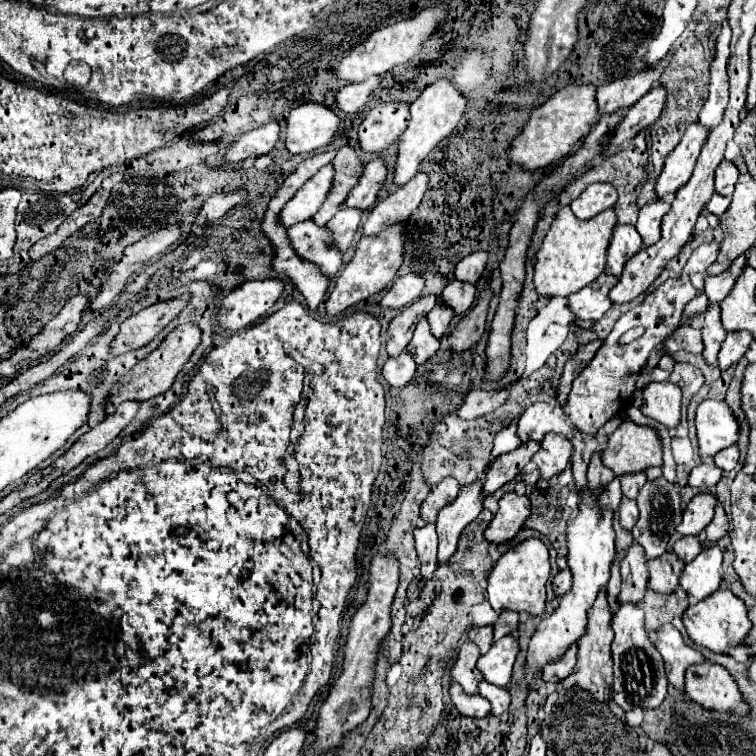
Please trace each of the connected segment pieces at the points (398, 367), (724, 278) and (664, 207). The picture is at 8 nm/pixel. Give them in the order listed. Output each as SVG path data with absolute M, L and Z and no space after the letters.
M402 352L398 358L388 358L384 368L382 368L382 378L392 386L392 388L404 388L416 372L416 362L408 352Z
M738 256L726 272L722 272L718 276L706 276L704 290L708 294L708 302L718 304L728 296L728 292L732 290L732 284L736 282L736 276L740 276L740 272L742 272L742 268L740 268L742 264L746 264L746 260L744 260L744 256Z
M656 200L652 204L646 204L640 210L636 228L642 236L644 246L652 246L660 240L660 222L662 222L662 216L668 212L668 208L670 208L670 204L662 202L662 200Z

